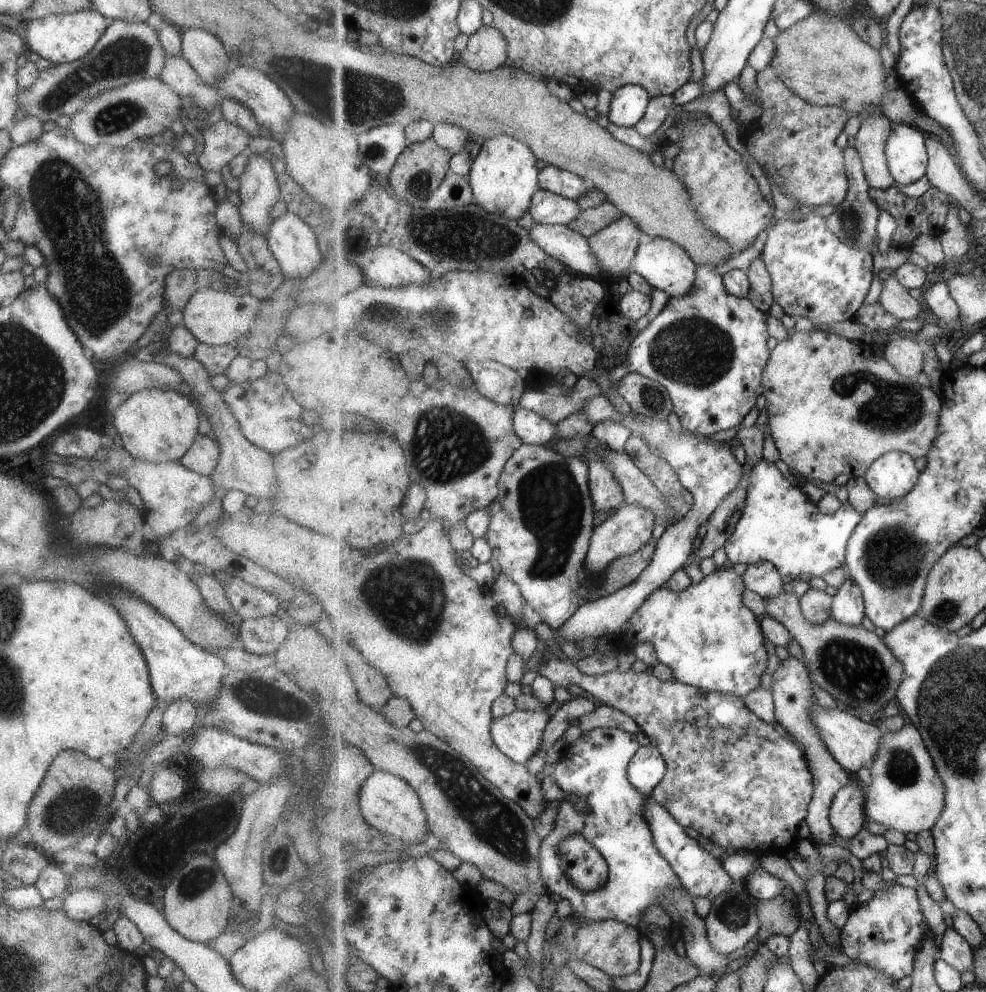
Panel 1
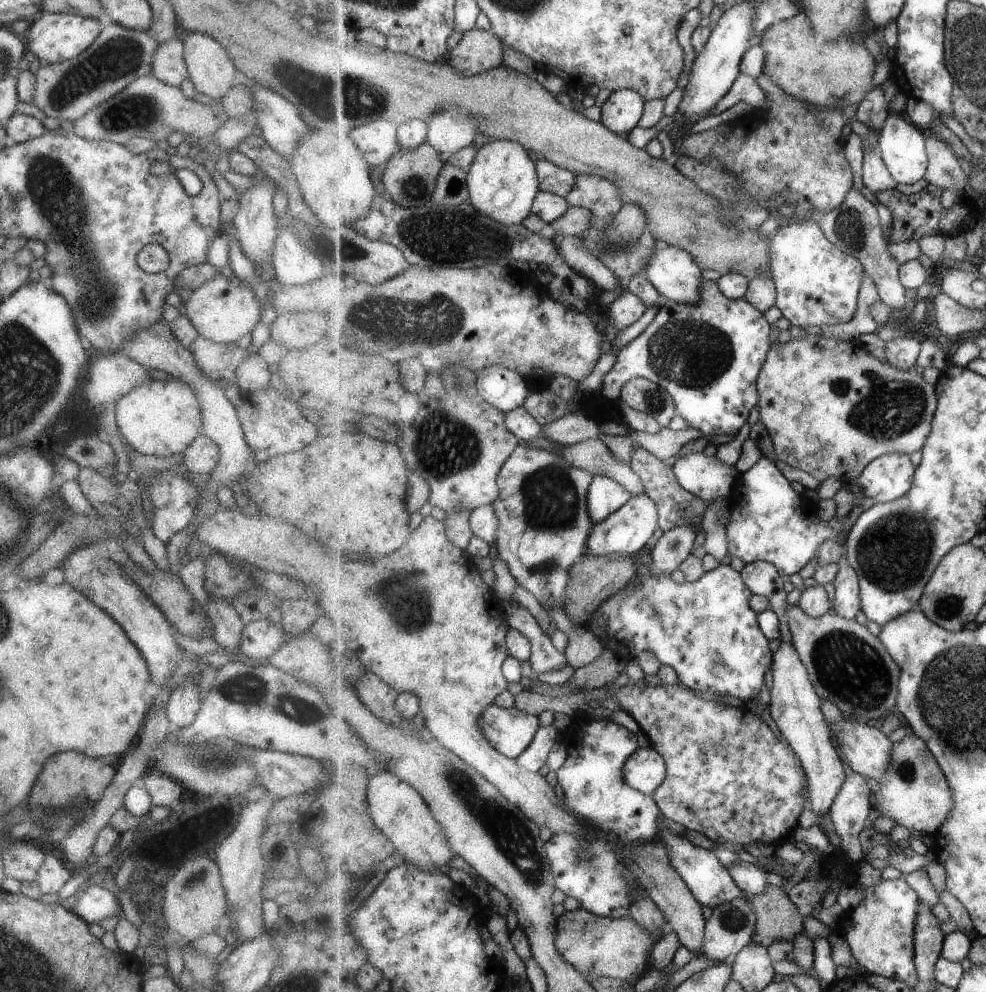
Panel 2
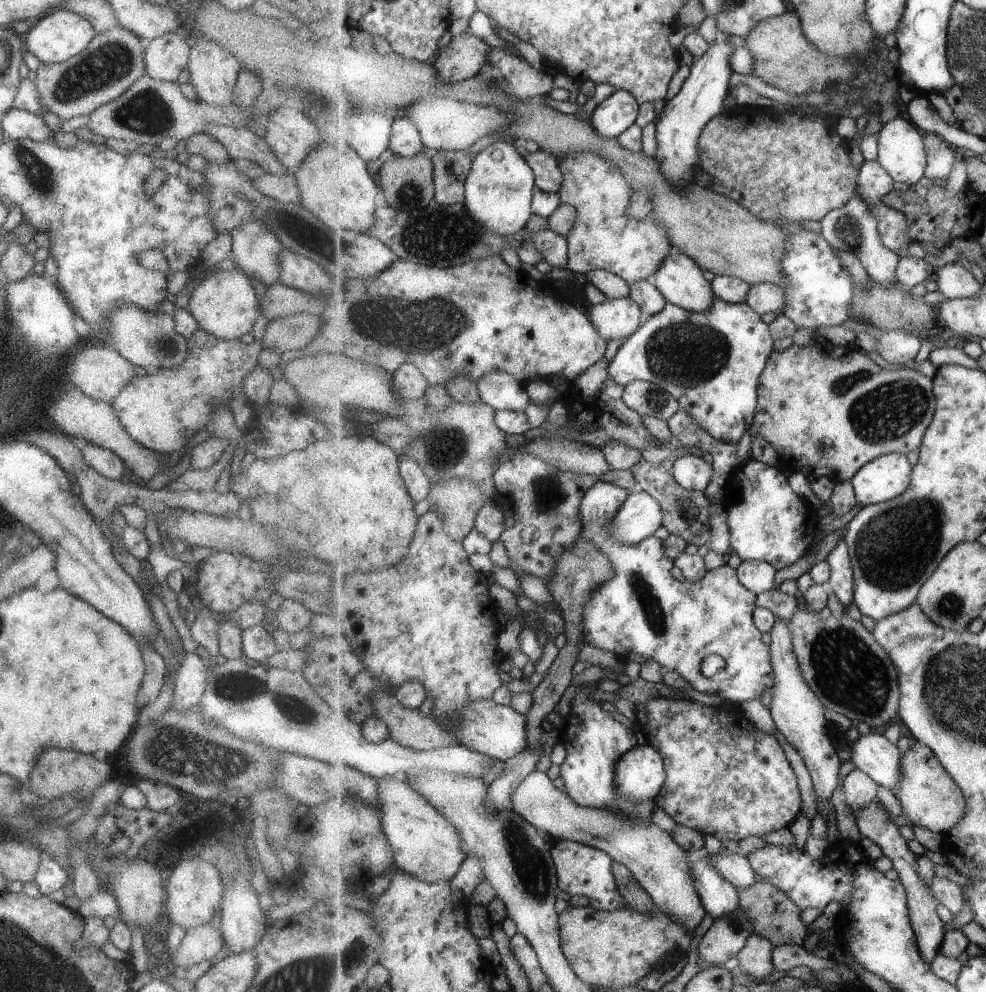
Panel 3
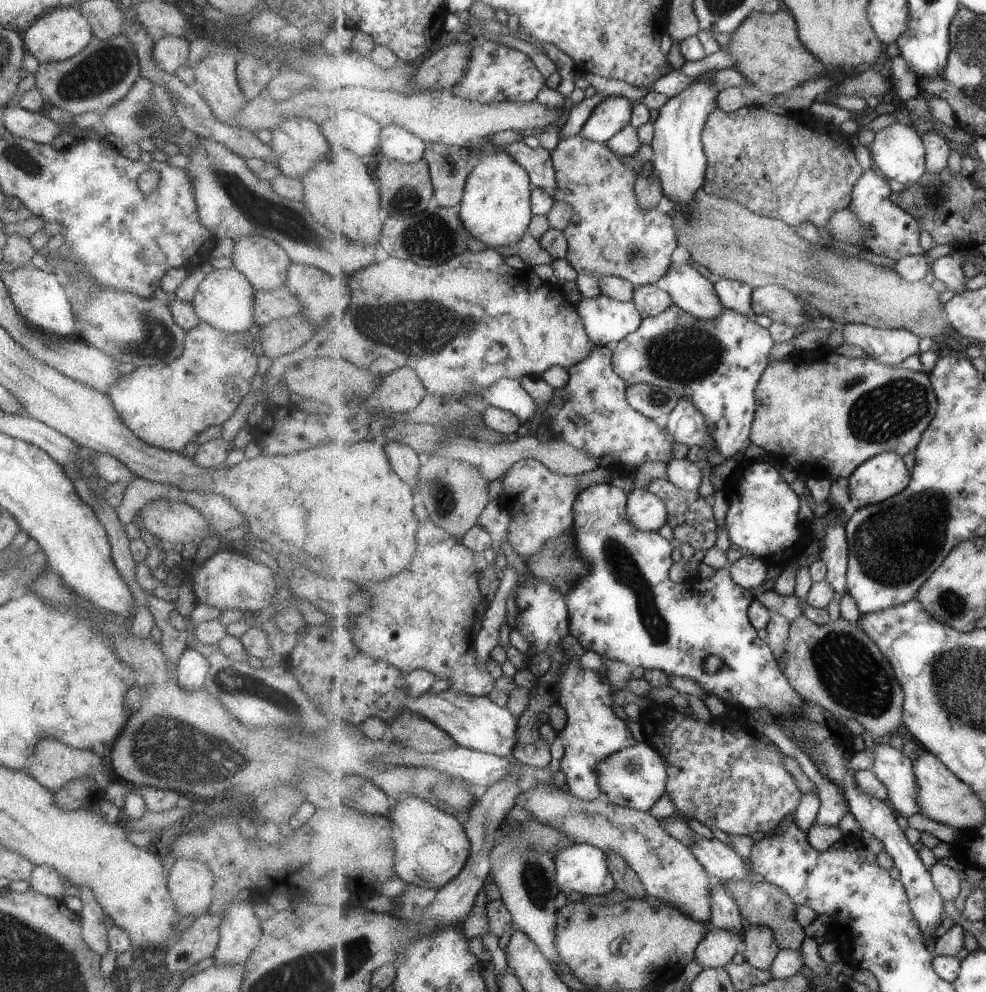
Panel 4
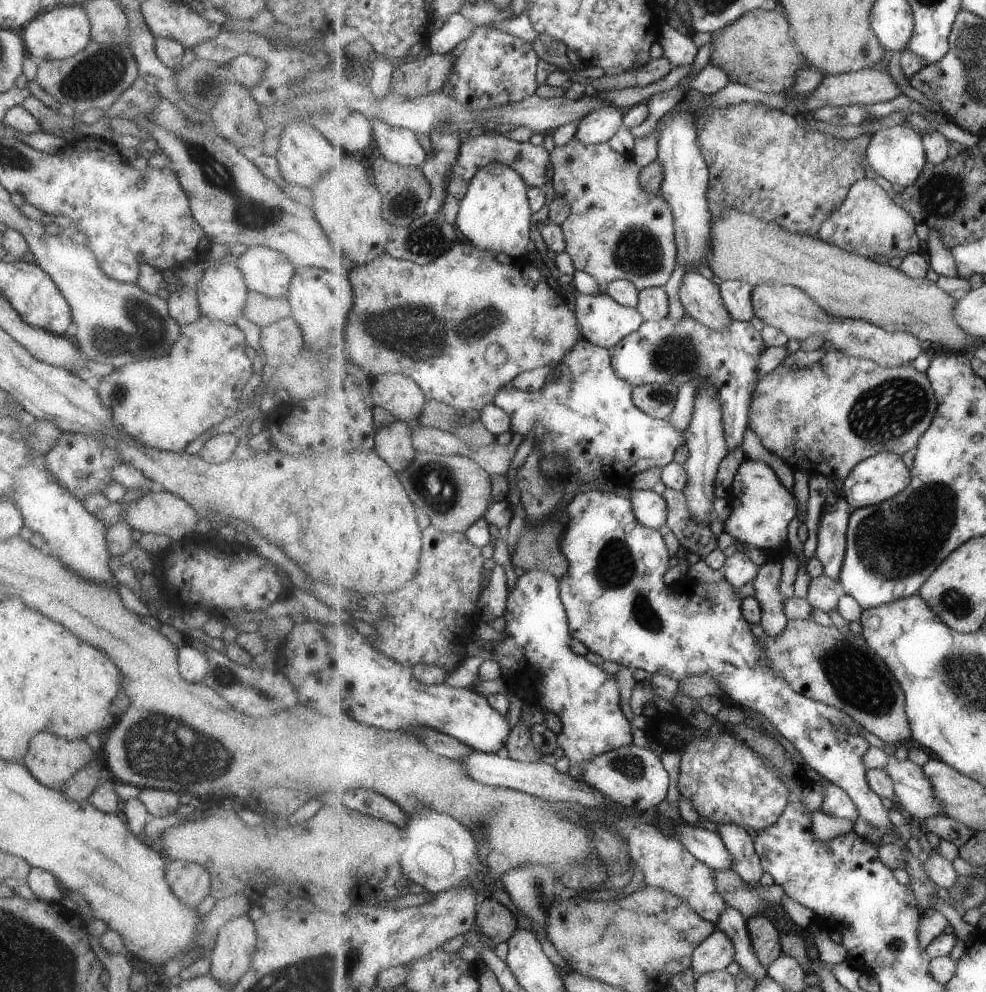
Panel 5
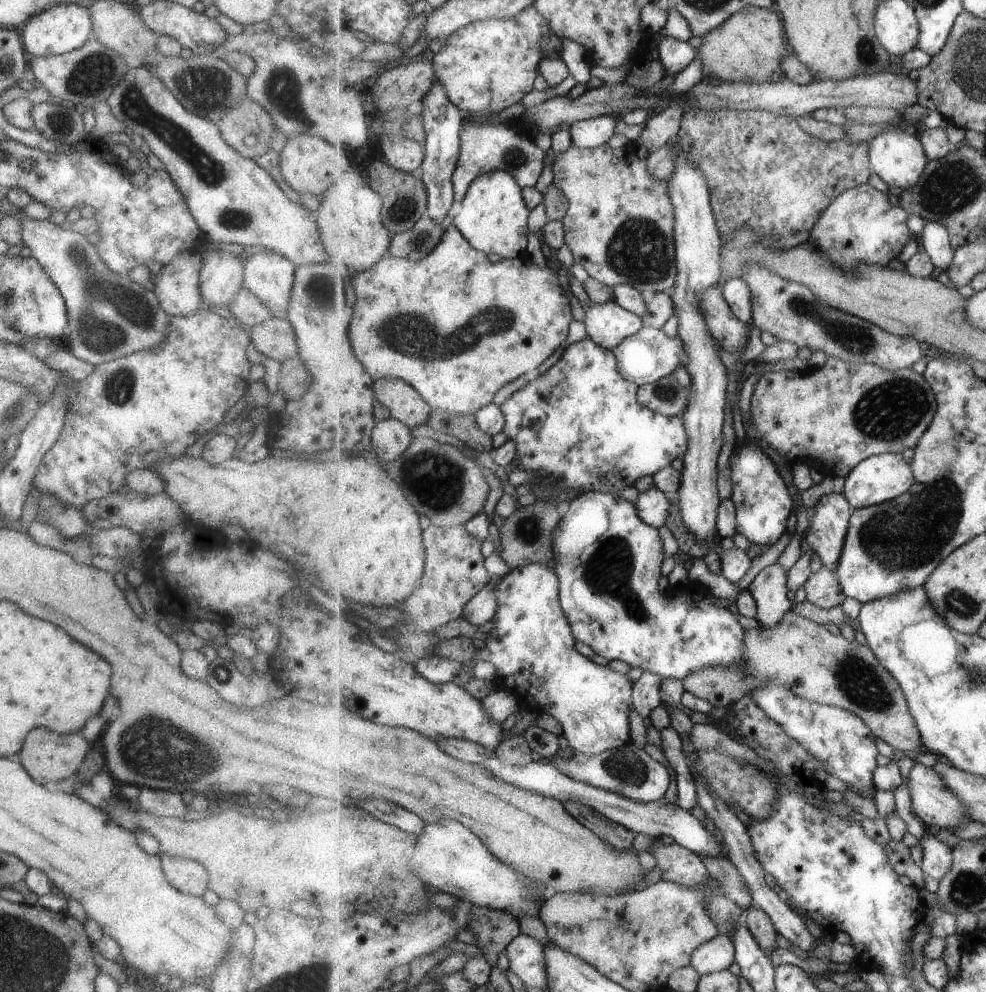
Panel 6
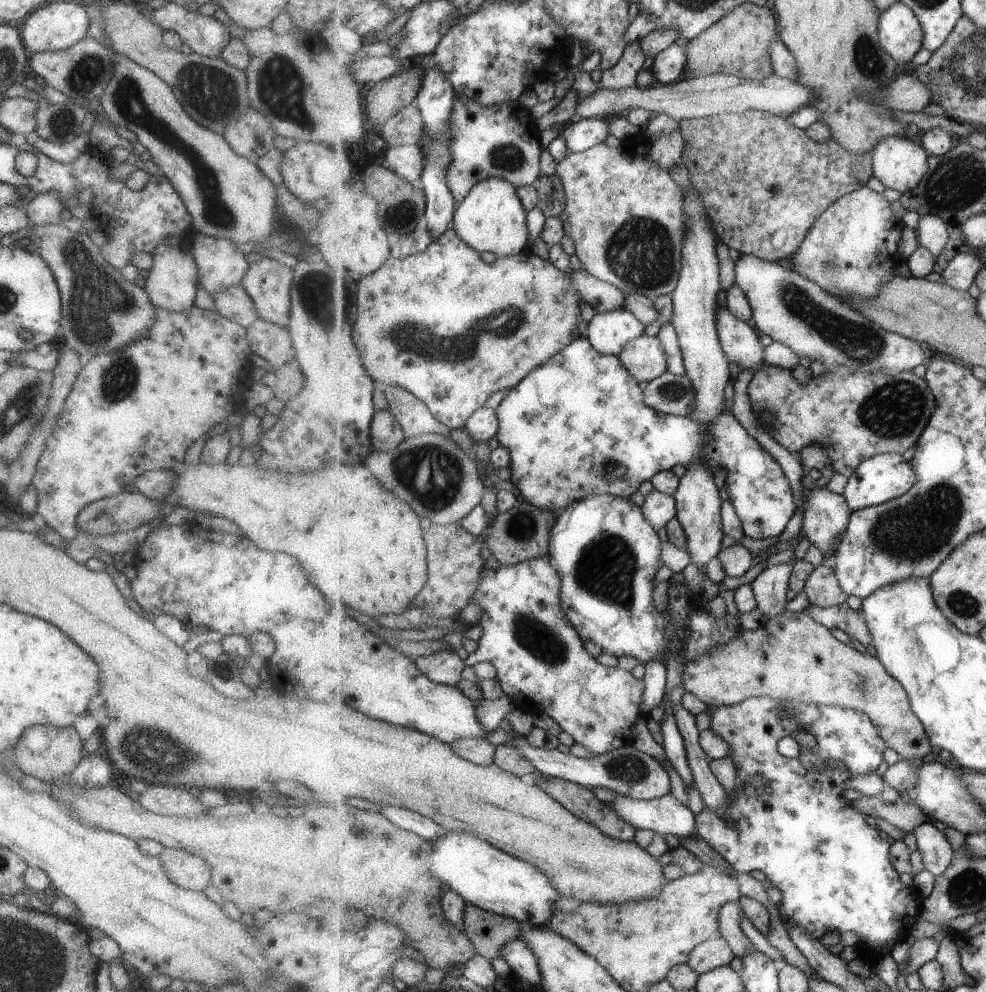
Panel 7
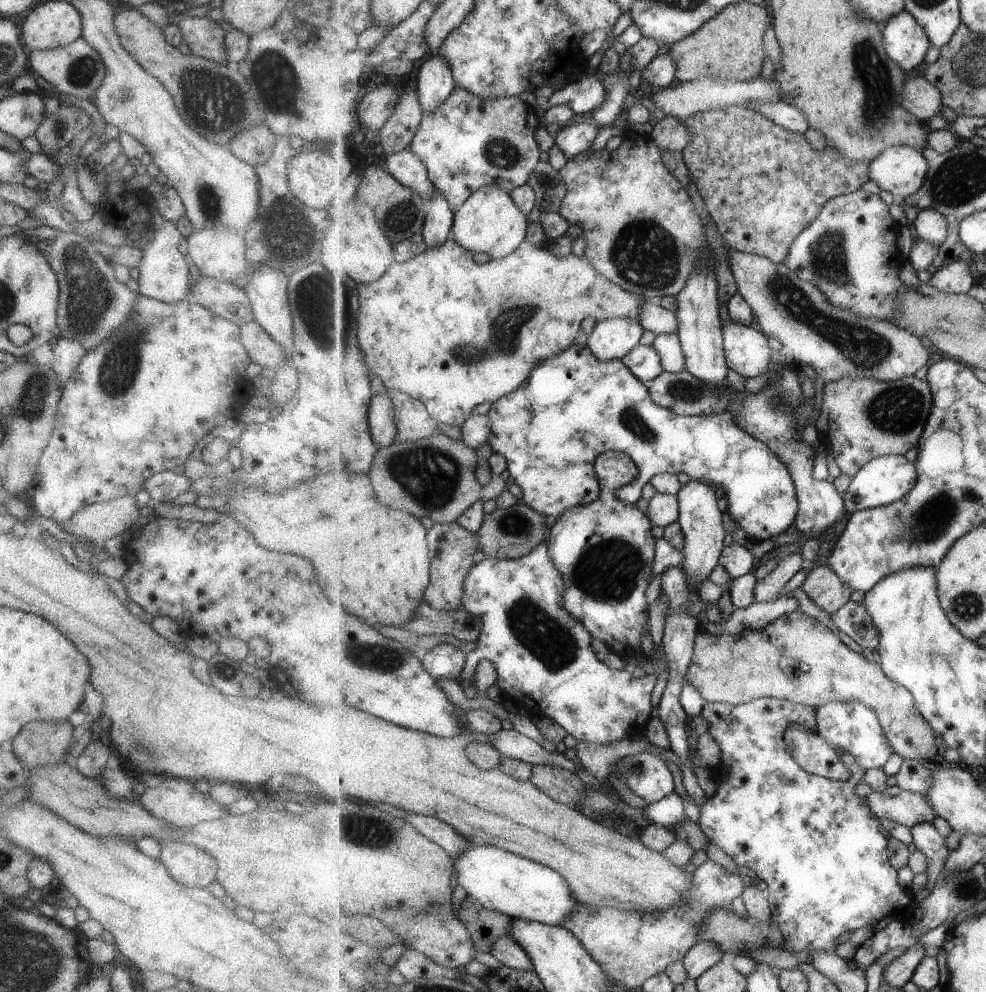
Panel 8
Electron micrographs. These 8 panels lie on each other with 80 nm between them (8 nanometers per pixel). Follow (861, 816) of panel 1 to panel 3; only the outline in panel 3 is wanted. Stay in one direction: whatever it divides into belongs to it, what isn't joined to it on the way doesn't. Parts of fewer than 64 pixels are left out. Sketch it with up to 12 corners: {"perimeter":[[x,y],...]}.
{"perimeter":[[856,768],[844,778],[843,792],[853,815],[877,800],[879,785]]}

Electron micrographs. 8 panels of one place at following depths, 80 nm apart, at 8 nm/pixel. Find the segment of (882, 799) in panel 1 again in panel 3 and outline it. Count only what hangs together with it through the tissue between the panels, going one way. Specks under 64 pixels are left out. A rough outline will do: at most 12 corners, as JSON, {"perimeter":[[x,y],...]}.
{"perimeter":[[934,750],[902,754],[893,794],[916,826],[945,833],[966,816],[966,794]]}

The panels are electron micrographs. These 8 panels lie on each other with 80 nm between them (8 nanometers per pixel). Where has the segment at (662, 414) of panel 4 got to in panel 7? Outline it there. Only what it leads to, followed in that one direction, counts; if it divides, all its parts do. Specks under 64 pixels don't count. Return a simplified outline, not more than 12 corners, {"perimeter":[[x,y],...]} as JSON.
{"perimeter":[[668,370],[643,386],[648,405],[689,417],[698,408],[691,379]]}

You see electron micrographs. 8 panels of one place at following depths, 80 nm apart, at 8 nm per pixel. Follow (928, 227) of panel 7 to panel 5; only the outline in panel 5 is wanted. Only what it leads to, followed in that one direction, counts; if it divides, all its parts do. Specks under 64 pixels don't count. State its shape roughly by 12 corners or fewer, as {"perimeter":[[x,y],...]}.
{"perimeter":[[930,231],[924,244],[938,276],[960,278],[953,250],[941,232]]}

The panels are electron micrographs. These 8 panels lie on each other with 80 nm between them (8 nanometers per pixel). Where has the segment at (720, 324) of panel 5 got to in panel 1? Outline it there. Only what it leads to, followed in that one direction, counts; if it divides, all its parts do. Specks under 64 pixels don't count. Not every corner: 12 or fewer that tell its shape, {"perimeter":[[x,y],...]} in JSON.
{"perimeter":[[661,237],[638,248],[631,270],[669,298],[686,297],[698,264]]}

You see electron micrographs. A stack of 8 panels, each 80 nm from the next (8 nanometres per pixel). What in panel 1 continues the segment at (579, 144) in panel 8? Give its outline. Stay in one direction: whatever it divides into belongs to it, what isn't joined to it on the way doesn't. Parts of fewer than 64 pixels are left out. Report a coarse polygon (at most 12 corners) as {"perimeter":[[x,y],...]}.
{"perimeter":[[645,87],[612,93],[607,118],[636,127],[651,99]]}

